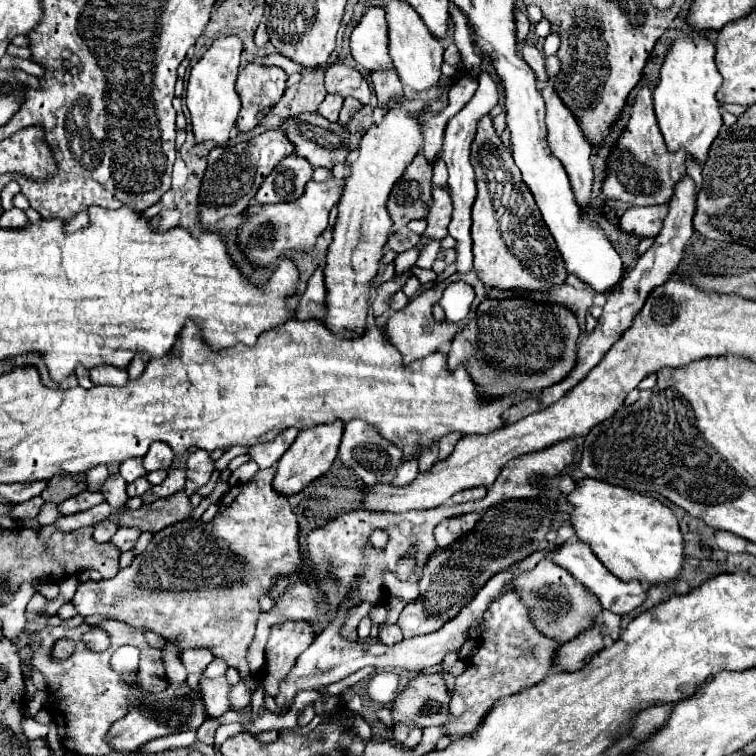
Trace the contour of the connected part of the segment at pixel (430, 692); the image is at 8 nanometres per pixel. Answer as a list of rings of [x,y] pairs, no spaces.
[[[416,675],[394,699],[392,705],[392,727],[432,727],[444,725],[450,719],[448,711],[450,689],[440,675]]]

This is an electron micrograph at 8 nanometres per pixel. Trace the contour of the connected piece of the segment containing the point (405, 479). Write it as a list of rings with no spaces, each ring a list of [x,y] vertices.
[[[416,451],[410,461],[402,463],[402,465],[398,467],[398,475],[396,475],[396,479],[394,479],[392,483],[394,483],[394,485],[408,485],[410,481],[414,481],[414,477],[418,475],[418,459],[420,459],[420,453]]]

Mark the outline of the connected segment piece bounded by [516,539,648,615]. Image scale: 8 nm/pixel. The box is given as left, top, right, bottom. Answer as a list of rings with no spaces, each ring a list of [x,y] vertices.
[[[578,539],[564,543],[564,545],[562,545],[560,549],[556,549],[556,551],[535,552],[516,564],[516,566],[525,571],[531,570],[543,558],[552,559],[554,563],[558,563],[560,567],[564,567],[566,571],[570,571],[582,585],[586,585],[586,587],[600,599],[602,609],[612,611],[612,613],[616,613],[616,615],[628,615],[628,613],[632,613],[632,611],[638,609],[638,607],[646,601],[646,597],[648,597],[648,593],[644,591],[644,587],[642,587],[640,581],[620,581],[616,575],[612,575],[612,573],[598,561],[598,557],[592,553],[592,549],[588,549],[588,545],[582,545]]]

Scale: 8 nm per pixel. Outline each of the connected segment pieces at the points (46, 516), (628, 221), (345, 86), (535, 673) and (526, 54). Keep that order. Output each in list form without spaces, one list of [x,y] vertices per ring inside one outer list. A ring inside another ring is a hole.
[[[44,503],[42,509],[40,509],[40,515],[36,519],[38,519],[40,525],[50,525],[50,523],[54,523],[58,519],[58,515],[60,513],[58,513],[58,509],[56,509],[54,503]]]
[[[652,205],[652,207],[630,207],[622,219],[620,229],[634,237],[656,237],[662,229],[662,221],[668,213],[668,205]]]
[[[330,65],[326,69],[326,91],[328,93],[338,93],[342,97],[356,97],[360,101],[366,101],[364,105],[368,105],[370,101],[370,83],[368,79],[350,65]]]
[[[518,591],[506,593],[486,609],[484,629],[486,631],[478,643],[480,649],[470,659],[466,659],[466,663],[478,663],[478,667],[466,667],[466,671],[458,675],[452,685],[452,691],[458,693],[466,703],[464,713],[452,721],[452,735],[474,733],[500,697],[514,695],[520,689],[542,681],[554,665],[554,655],[560,647],[554,637],[546,637],[536,629],[530,619],[530,609],[520,599]]]
[[[524,45],[522,47],[522,57],[524,57],[524,61],[534,69],[534,73],[536,73],[536,77],[538,77],[538,81],[552,81],[552,79],[548,79],[546,77],[546,69],[544,69],[544,55],[542,55],[542,51],[540,49],[536,49],[534,45]]]

